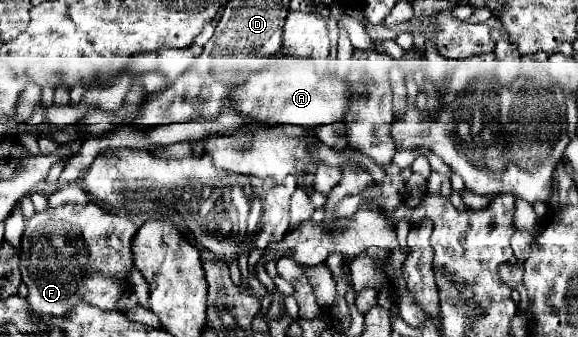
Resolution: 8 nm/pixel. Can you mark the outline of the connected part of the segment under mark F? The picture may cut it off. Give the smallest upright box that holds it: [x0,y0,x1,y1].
[21,202,139,316]

